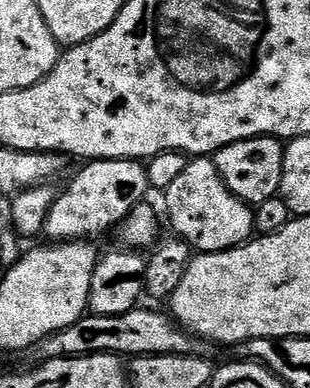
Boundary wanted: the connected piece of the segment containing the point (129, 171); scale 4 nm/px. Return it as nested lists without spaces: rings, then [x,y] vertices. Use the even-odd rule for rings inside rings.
[[[104,158],[90,160],[70,182],[66,191],[55,197],[48,212],[44,231],[47,239],[55,243],[67,240],[90,240],[93,234],[102,234],[105,230],[117,227],[133,212],[143,205],[146,193],[152,187],[146,175],[145,165],[132,158]]]

